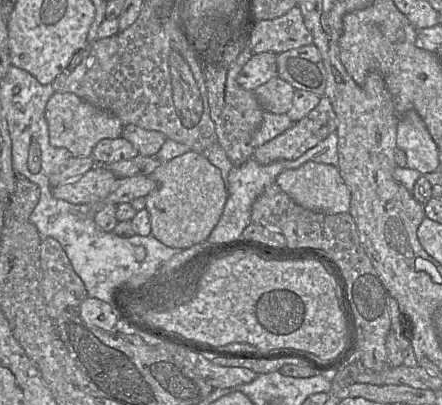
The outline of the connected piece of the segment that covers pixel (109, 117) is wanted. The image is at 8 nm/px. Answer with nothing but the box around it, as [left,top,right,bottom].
[45,92,124,157]

